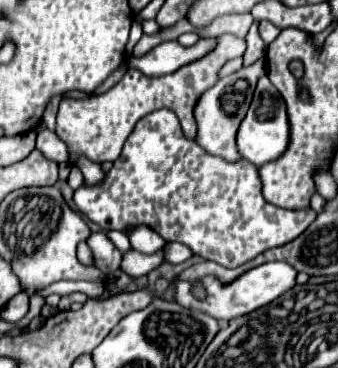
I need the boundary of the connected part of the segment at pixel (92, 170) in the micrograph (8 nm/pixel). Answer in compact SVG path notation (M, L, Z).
M80 155L80 159L76 159L76 167L82 171L82 175L86 179L86 185L100 183L100 179L104 179L104 171L100 169L100 165L98 163L92 163L84 155Z

